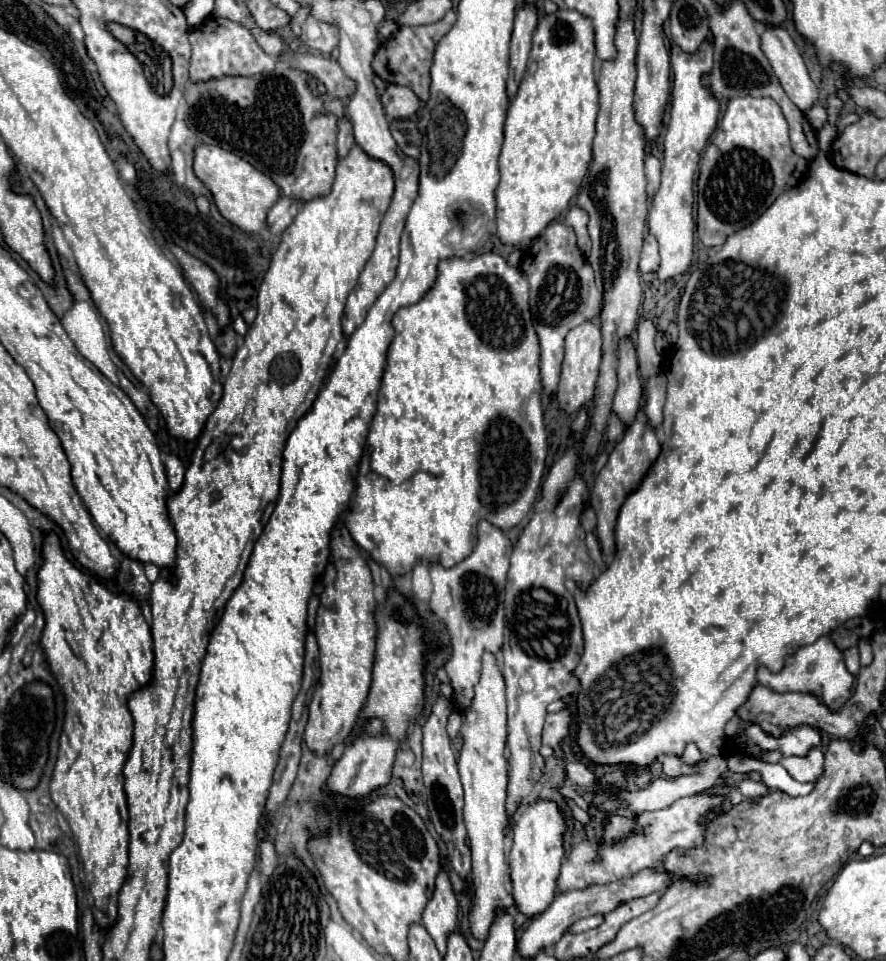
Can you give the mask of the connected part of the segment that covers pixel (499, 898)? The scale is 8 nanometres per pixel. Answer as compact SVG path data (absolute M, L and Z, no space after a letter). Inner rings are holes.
M484 652L482 656L482 676L474 686L474 698L470 708L462 714L462 752L458 758L458 770L464 786L464 822L472 848L472 934L478 940L486 940L488 926L492 924L494 910L510 908L514 904L508 890L508 864L506 864L506 782L508 782L508 762L504 758L506 748L506 694L504 694L504 676L498 668L496 654Z

